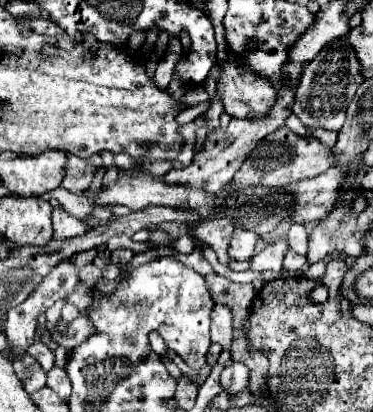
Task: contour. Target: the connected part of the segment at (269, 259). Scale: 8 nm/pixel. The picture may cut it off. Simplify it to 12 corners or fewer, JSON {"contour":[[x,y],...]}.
{"contour":[[287,241],[271,243],[251,259],[251,271],[281,271]]}

